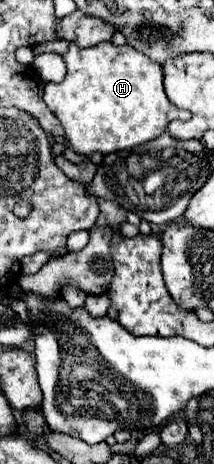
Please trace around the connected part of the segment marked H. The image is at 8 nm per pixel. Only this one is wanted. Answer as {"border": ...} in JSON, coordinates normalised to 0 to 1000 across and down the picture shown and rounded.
{"border":[[[327,93],[318,110],[290,119],[308,136],[308,166],[280,179],[215,179],[206,188],[206,218],[224,235],[280,256],[308,313],[364,334],[430,334],[439,325],[467,330],[533,330],[561,321],[626,321],[645,313],[673,313],[729,295],[748,295],[776,278],[776,269],[813,256],[879,261],[888,244],[860,235],[832,235],[804,226],[766,200],[766,166],[757,144],[720,131],[701,131],[682,119],[645,114],[636,106],[598,106],[598,97],[542,101],[523,93],[458,93],[439,101],[383,106],[346,93]]]}

